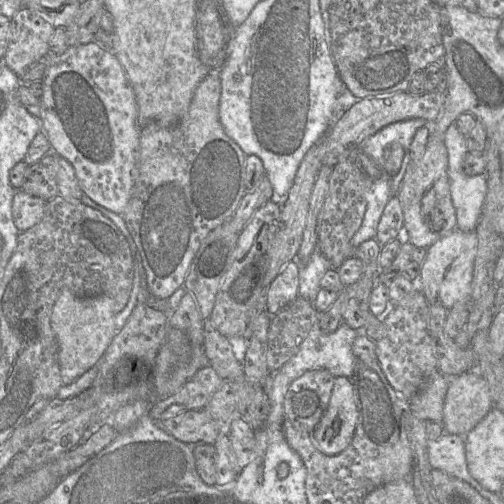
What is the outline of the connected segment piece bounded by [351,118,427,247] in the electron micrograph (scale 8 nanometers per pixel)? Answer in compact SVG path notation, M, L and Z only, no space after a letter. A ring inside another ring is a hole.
M413 118L388 124L379 131L364 139L358 149L370 157L381 169L379 178L374 178L366 191L367 207L360 228L351 239L353 247L375 238L377 228L383 210L393 194L396 194L404 177L410 158L410 145L419 128L426 125L427 121L422 118Z

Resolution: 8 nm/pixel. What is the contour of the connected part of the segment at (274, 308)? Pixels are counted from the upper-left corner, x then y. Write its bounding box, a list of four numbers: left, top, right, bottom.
[266,262,299,315]

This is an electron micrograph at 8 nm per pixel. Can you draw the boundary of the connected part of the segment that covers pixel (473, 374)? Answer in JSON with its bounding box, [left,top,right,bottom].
[441,364,493,436]

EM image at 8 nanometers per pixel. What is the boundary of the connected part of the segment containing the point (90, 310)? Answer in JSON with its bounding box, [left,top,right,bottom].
[51,289,117,384]

